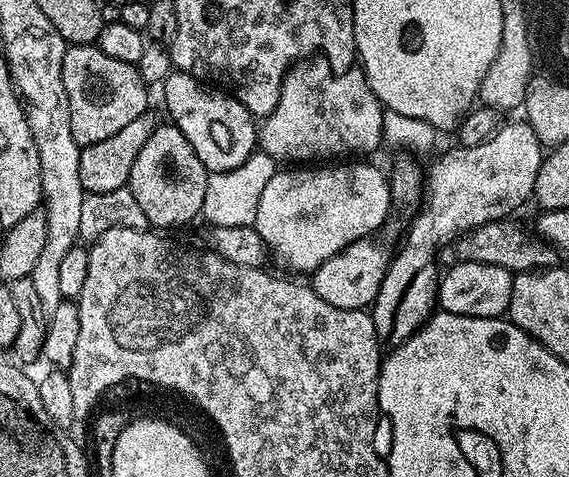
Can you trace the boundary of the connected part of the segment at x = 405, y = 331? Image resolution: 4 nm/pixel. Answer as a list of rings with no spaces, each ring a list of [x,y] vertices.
[[[519,121],[515,128],[499,129],[488,142],[476,147],[464,147],[457,150],[455,156],[447,155],[443,163],[439,163],[431,171],[431,180],[425,183],[425,199],[432,203],[411,223],[411,232],[407,235],[407,244],[400,249],[387,264],[383,273],[381,289],[374,303],[369,308],[373,325],[377,329],[377,337],[384,348],[400,347],[407,339],[412,339],[424,323],[431,318],[437,307],[439,298],[440,276],[435,275],[435,246],[446,241],[450,235],[459,235],[463,230],[474,229],[495,220],[506,220],[526,199],[532,198],[535,189],[535,178],[545,158],[544,148],[533,129],[526,122]]]

